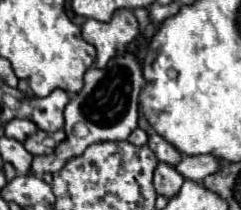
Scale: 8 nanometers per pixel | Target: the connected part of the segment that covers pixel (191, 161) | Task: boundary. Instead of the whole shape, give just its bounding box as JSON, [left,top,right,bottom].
[175,155,221,181]

